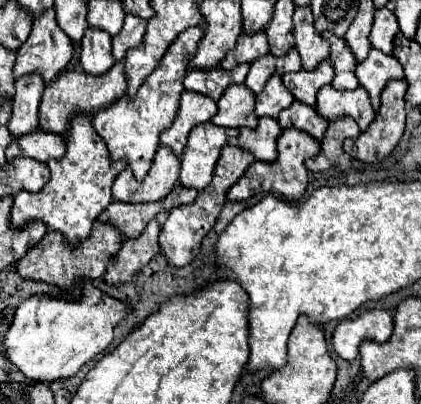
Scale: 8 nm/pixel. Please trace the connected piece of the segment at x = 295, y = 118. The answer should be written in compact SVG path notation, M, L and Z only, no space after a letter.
M293 101L291 107L287 107L279 113L279 125L281 125L281 129L287 129L287 127L303 129L309 135L313 135L317 141L321 141L323 133L327 131L329 121L323 119L321 115L317 115L315 107L307 107L307 103Z

